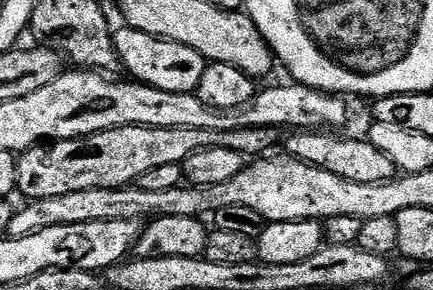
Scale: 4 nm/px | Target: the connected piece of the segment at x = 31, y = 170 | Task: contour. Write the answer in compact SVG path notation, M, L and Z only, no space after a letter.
M119 127L109 131L99 131L93 135L84 135L81 139L62 139L47 146L37 145L28 148L16 161L16 191L24 194L25 200L62 197L62 193L78 193L81 189L114 189L135 184L150 169L159 169L162 165L182 165L186 157L202 149L234 149L245 157L260 157L271 152L272 146L279 144L282 131L279 127L251 127L234 131L206 131L204 129L154 129L153 127Z

